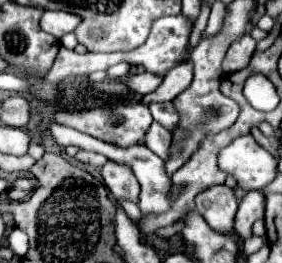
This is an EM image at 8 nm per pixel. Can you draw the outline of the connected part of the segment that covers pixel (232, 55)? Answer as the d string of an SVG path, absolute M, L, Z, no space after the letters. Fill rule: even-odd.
M245 31L228 49L222 61L224 74L233 73L248 66L256 48L256 41Z

